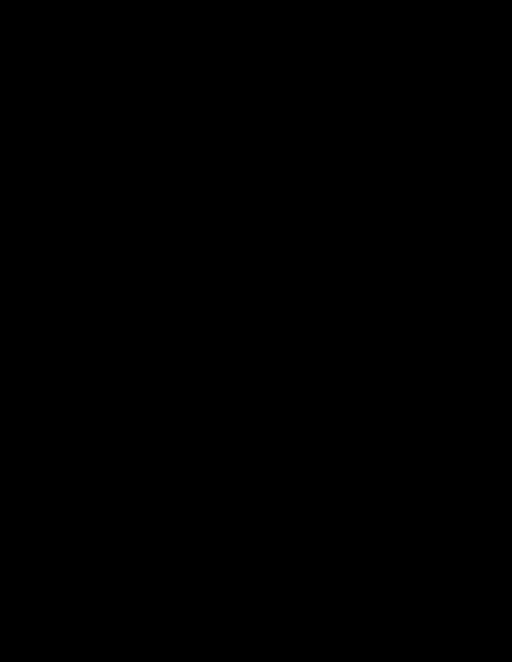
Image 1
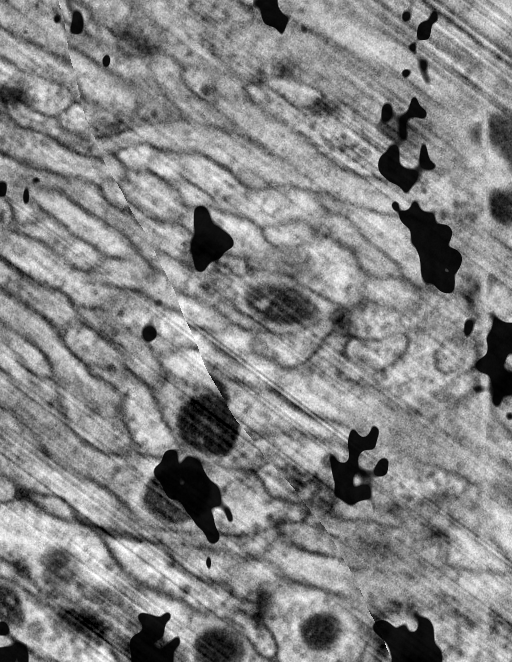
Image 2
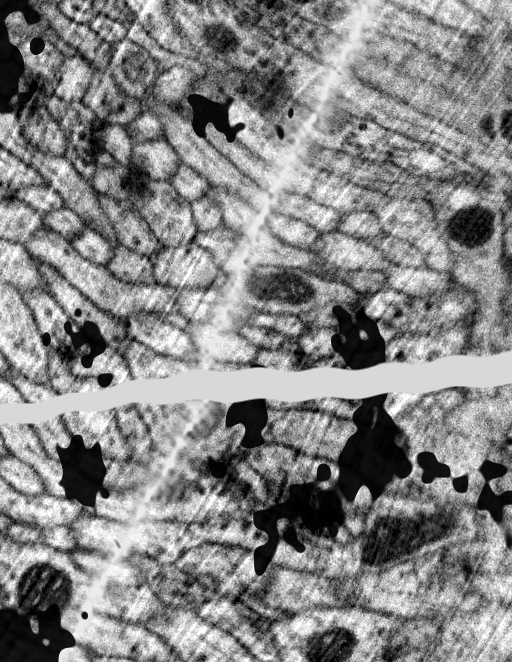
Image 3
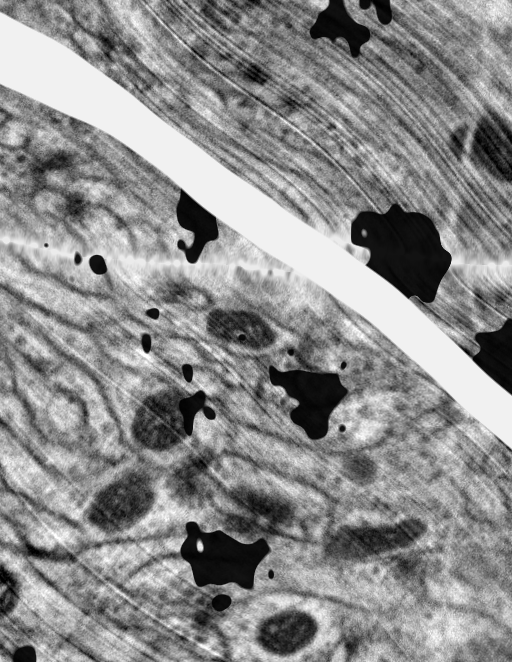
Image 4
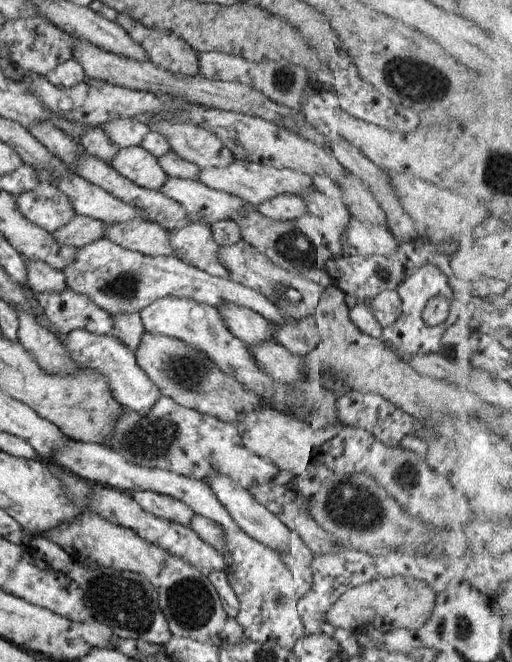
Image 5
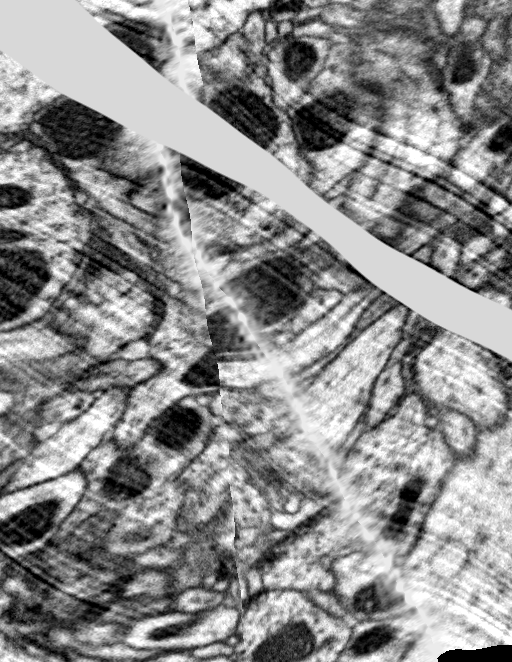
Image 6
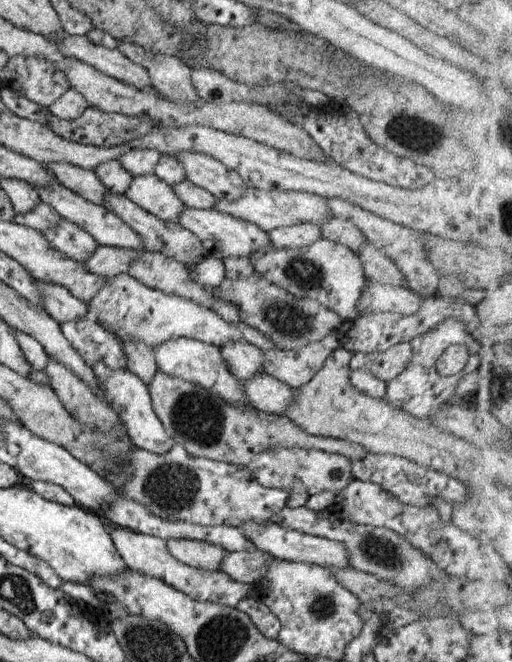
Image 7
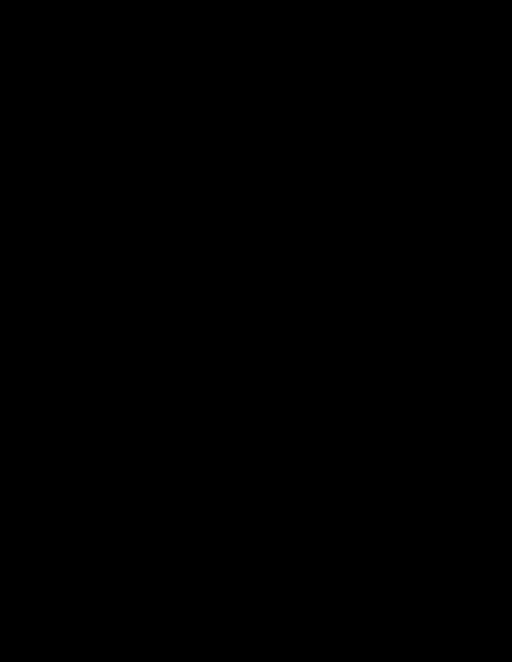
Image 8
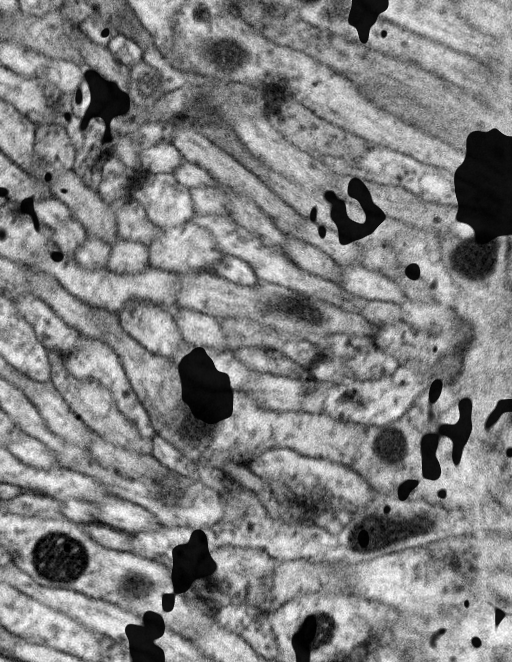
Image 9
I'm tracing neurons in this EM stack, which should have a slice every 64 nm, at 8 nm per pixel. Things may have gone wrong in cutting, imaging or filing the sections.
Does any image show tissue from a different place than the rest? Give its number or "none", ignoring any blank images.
6

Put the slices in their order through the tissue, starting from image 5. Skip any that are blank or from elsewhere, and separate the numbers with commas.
5, 7, 2, 4, 3, 9

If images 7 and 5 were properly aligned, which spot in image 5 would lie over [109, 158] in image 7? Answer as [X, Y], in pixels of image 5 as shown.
[99, 131]

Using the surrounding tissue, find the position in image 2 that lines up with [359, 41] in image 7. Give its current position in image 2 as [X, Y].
[354, 41]

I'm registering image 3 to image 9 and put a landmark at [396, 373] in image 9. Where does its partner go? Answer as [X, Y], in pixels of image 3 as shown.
[390, 347]

